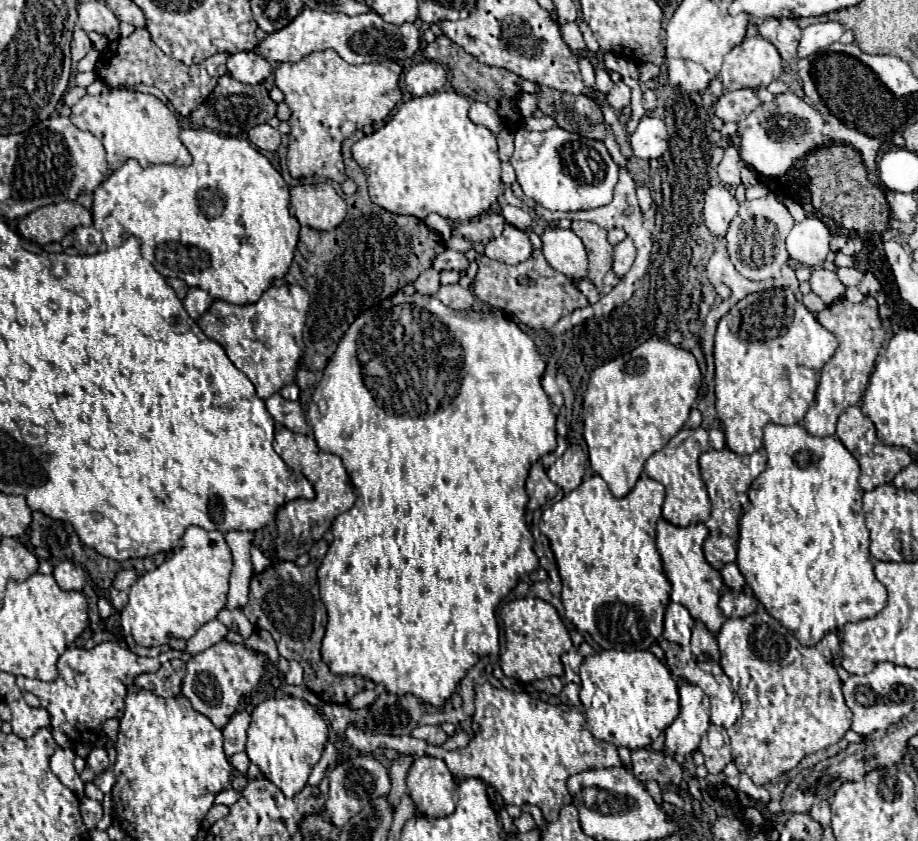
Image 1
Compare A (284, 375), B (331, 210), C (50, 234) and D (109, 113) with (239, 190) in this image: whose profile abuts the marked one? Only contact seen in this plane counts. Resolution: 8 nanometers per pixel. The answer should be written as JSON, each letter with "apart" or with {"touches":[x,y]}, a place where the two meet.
{"A":{"touches":[246,303]},"B":{"touches":[290,211]},"C":{"touches":[85,226]},"D":{"touches":[161,162]}}

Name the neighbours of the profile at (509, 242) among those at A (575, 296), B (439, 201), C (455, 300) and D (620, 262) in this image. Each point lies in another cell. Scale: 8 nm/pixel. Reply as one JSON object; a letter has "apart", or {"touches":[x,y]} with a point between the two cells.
{"A":{"touches":[507,263]},"B":"apart","C":"apart","D":"apart"}

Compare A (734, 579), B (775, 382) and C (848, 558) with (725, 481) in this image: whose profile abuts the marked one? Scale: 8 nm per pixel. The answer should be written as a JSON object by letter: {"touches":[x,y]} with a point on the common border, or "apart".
{"A":{"touches":[725,565]},"B":{"touches":[742,454]},"C":{"touches":[761,472]}}

